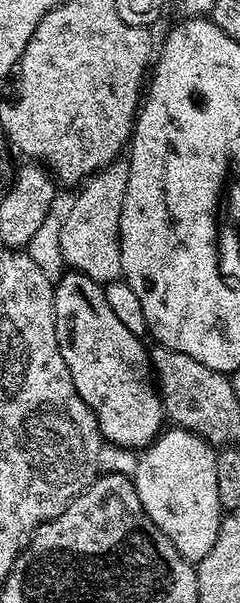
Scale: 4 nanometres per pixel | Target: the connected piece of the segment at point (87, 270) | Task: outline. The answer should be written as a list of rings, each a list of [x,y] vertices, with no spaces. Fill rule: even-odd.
[[[117,159],[79,186],[80,194],[73,199],[68,214],[63,214],[60,223],[62,255],[65,266],[69,270],[101,283],[121,280],[120,216],[122,215],[122,199],[126,199],[127,182],[127,160]]]

